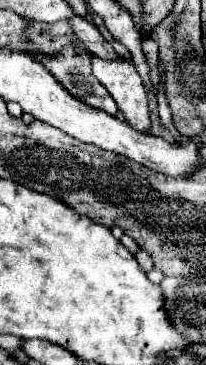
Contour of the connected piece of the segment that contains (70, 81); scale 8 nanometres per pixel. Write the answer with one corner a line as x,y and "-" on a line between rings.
70,44
52,58
36,58
36,60
56,78
56,82
60,82
80,102
104,110
112,116
118,114
116,102
92,74
88,52
78,54
78,48

